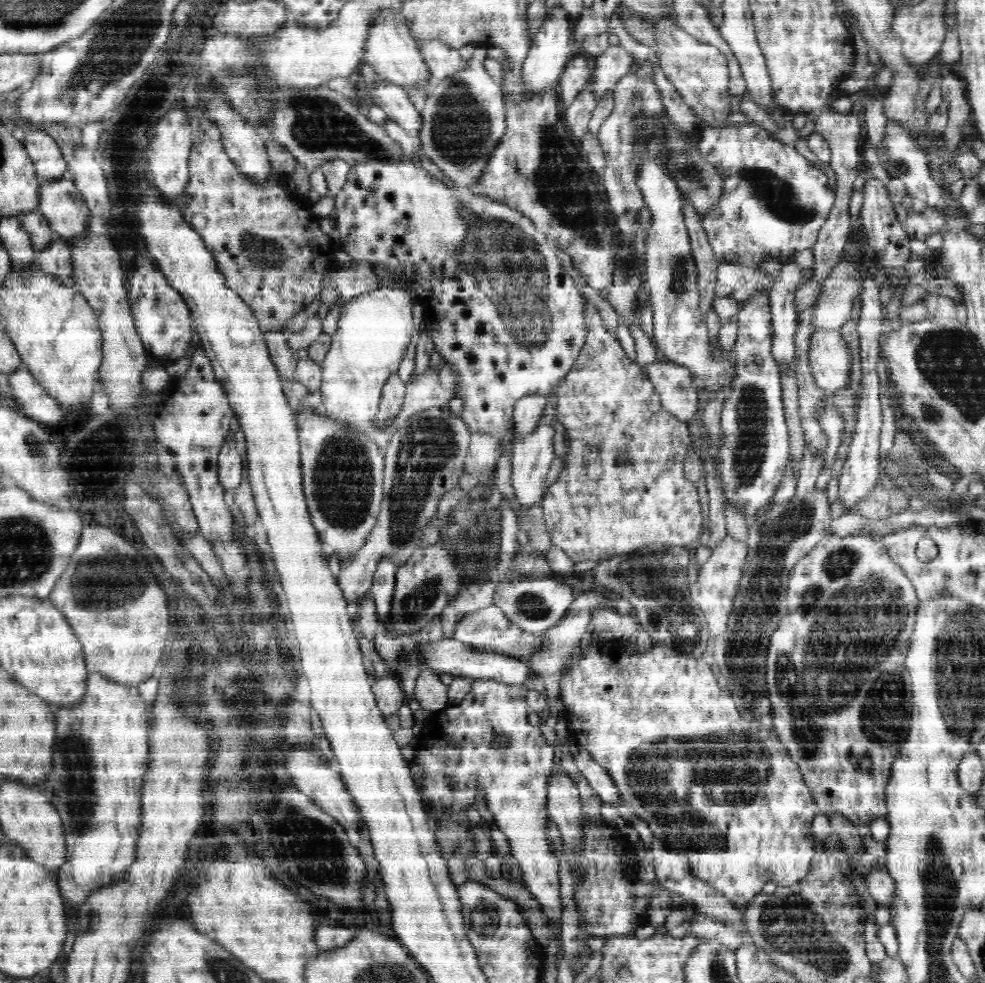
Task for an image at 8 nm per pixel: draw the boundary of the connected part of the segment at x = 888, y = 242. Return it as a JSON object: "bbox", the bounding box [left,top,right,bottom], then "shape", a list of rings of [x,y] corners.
{"bbox":[861,177,911,280],"shape":[[[873,177],[865,180],[863,186],[863,204],[861,207],[861,225],[866,230],[866,236],[870,247],[876,250],[880,266],[884,268],[884,274],[892,280],[902,278],[904,270],[902,266],[908,262],[911,254],[911,237],[902,230],[902,226],[896,222],[896,213],[894,212],[893,203],[890,200],[890,195],[885,187],[885,182]]]}

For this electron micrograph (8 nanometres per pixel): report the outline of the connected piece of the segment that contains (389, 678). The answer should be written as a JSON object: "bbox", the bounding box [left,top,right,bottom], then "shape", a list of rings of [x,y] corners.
{"bbox":[372,669,405,719],"shape":[[[389,669],[382,677],[377,678],[372,690],[385,719],[390,714],[397,714],[399,708],[404,704],[405,692],[402,690],[400,678]]]}

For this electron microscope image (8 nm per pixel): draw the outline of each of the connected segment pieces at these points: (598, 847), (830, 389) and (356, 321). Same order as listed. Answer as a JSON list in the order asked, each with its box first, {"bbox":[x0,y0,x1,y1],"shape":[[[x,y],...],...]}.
[{"bbox":[574,814,666,938],"shape":[[[582,814],[580,830],[582,834],[585,834],[585,838],[582,840],[581,854],[575,859],[577,878],[574,884],[574,898],[580,917],[584,921],[588,934],[596,938],[633,934],[638,926],[649,924],[648,901],[651,894],[656,889],[666,888],[663,888],[658,879],[646,882],[646,884],[641,881],[638,875],[638,866],[634,862],[634,856],[632,856],[632,846],[626,840],[626,836],[620,834],[620,830],[617,830],[616,826],[611,826],[607,819],[606,822],[602,820],[602,824],[594,824],[589,820],[584,820],[584,818],[586,816]]]},{"bbox":[808,330,851,394],"shape":[[[815,330],[808,355],[810,374],[822,391],[832,394],[851,384],[851,351],[839,330]]]},{"bbox":[319,284,416,427],"shape":[[[402,284],[385,286],[357,296],[341,308],[338,329],[322,366],[319,388],[323,410],[340,422],[358,427],[374,421],[387,380],[398,375],[406,347],[416,334],[412,307],[415,301]]]}]

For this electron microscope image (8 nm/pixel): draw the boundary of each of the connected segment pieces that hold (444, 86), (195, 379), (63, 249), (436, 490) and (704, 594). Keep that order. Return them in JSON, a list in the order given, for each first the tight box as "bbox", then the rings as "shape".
[{"bbox":[420,47,507,189],"shape":[[[475,47],[472,58],[450,78],[435,83],[421,112],[420,150],[455,186],[468,189],[480,178],[489,155],[507,129],[507,109],[501,82],[484,70],[487,47]]]},{"bbox":[153,342,252,598],"shape":[[[196,342],[188,359],[191,367],[185,377],[171,377],[169,386],[155,395],[153,408],[153,430],[157,442],[158,470],[166,476],[176,473],[184,487],[188,489],[188,498],[202,536],[211,544],[215,556],[221,562],[228,584],[232,584],[232,594],[246,598],[248,580],[252,570],[248,566],[248,556],[240,541],[234,540],[234,515],[224,500],[224,492],[218,481],[218,459],[220,448],[230,433],[230,420],[235,416],[230,408],[223,386],[215,378],[208,357]]]},{"bbox":[36,239,71,286],"shape":[[[64,239],[52,240],[44,250],[38,251],[36,262],[40,271],[54,275],[60,283],[71,286],[71,248]]]},{"bbox":[337,406,471,607],"shape":[[[448,406],[432,407],[412,414],[404,426],[391,437],[384,454],[383,501],[376,526],[370,538],[348,566],[337,571],[339,587],[350,607],[371,590],[376,565],[384,557],[394,565],[402,565],[420,548],[423,530],[436,515],[439,500],[454,487],[464,474],[464,458],[468,454],[471,433],[468,424],[458,416],[452,418]]]},{"bbox":[689,534,747,635],"shape":[[[726,534],[712,548],[711,556],[703,564],[699,571],[698,580],[689,587],[691,602],[701,609],[706,617],[709,634],[721,635],[726,630],[730,613],[733,609],[733,600],[738,596],[738,584],[742,578],[742,568],[747,559],[747,542],[740,542]]]}]

